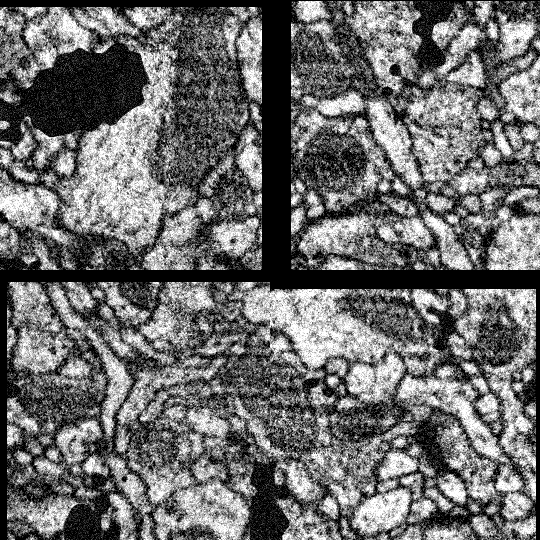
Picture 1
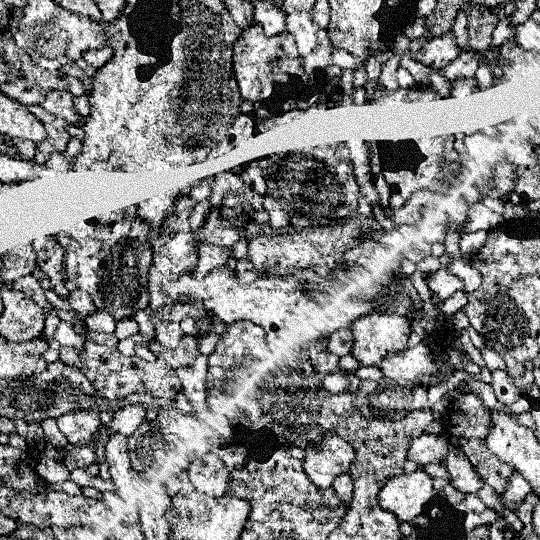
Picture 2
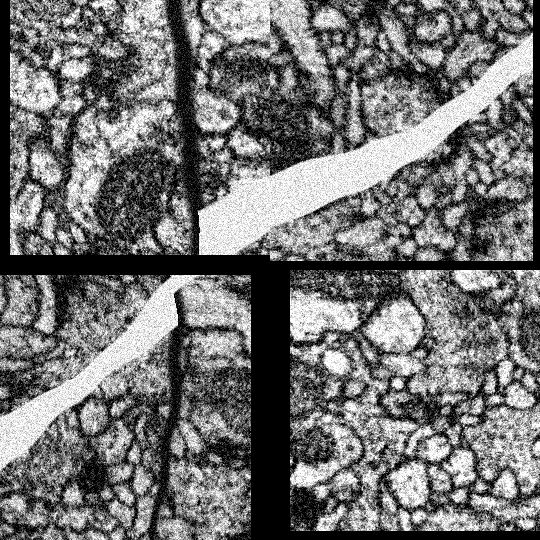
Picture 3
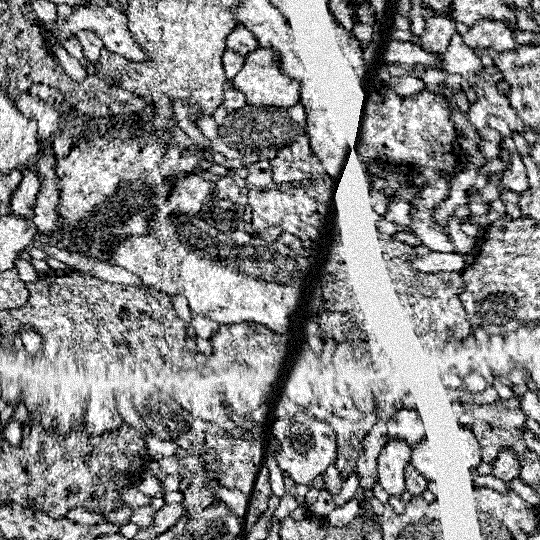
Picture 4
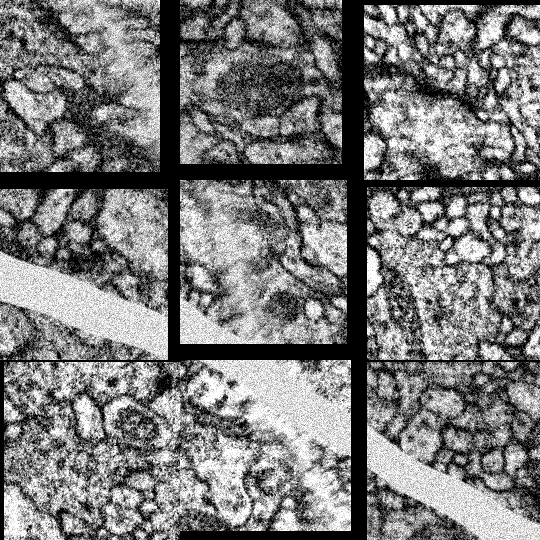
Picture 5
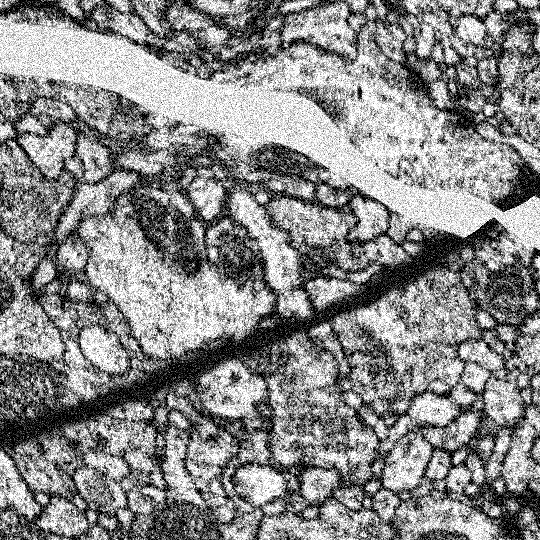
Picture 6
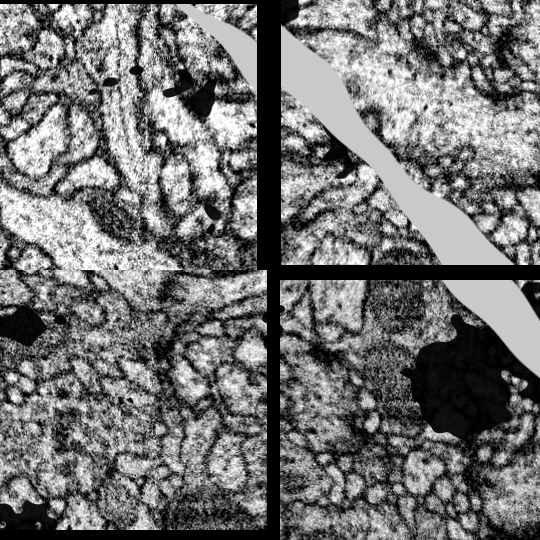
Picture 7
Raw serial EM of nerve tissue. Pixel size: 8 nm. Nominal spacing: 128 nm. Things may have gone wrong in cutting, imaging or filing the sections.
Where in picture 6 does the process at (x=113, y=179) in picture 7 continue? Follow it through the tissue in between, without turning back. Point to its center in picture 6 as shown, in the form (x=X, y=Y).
(x=101, y=196)

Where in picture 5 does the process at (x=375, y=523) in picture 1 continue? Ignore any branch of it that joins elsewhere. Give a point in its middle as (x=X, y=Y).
(x=422, y=439)

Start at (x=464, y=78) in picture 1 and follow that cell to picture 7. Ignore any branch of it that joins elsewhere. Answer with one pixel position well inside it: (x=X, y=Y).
(x=493, y=1)

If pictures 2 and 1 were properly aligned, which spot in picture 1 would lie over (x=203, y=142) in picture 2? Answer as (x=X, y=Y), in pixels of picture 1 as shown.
(x=209, y=152)

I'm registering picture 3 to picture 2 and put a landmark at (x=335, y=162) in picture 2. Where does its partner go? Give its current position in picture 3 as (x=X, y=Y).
(x=310, y=102)

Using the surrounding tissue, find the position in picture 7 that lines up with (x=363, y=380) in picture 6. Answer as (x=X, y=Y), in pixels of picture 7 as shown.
(x=386, y=402)

